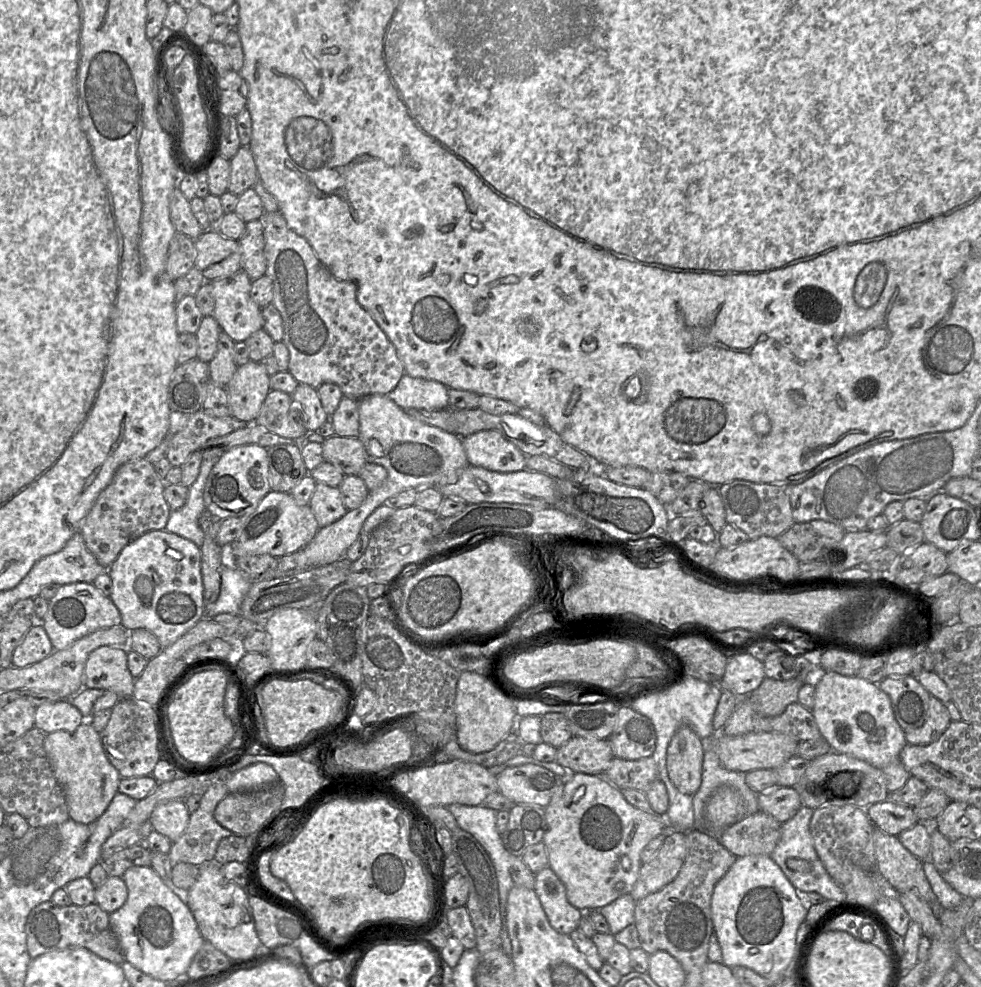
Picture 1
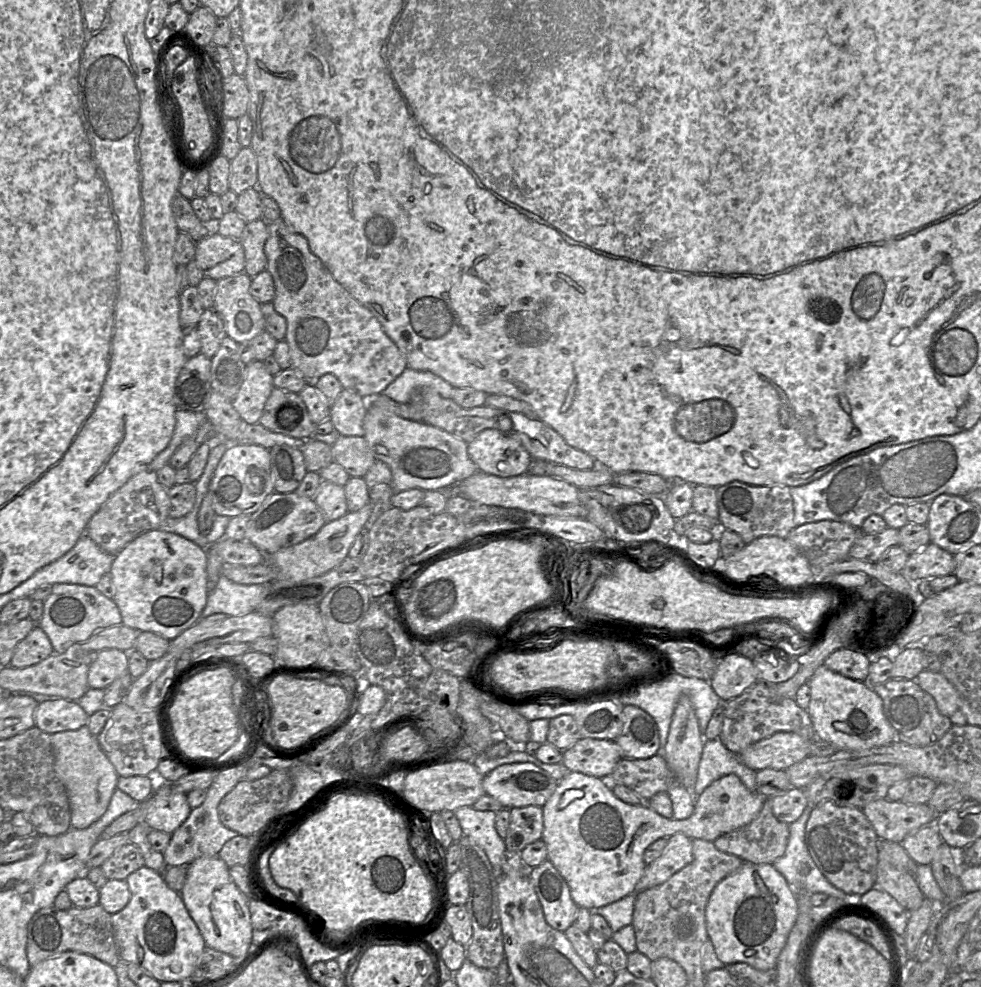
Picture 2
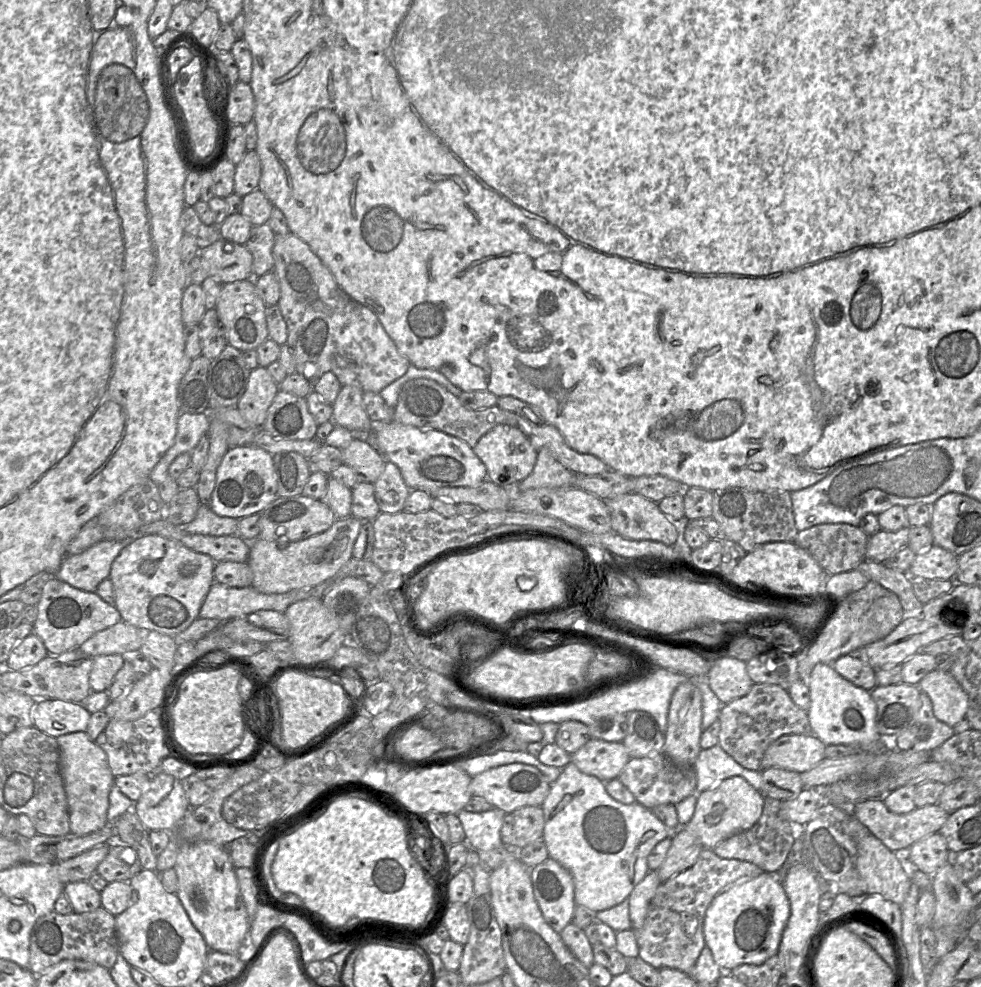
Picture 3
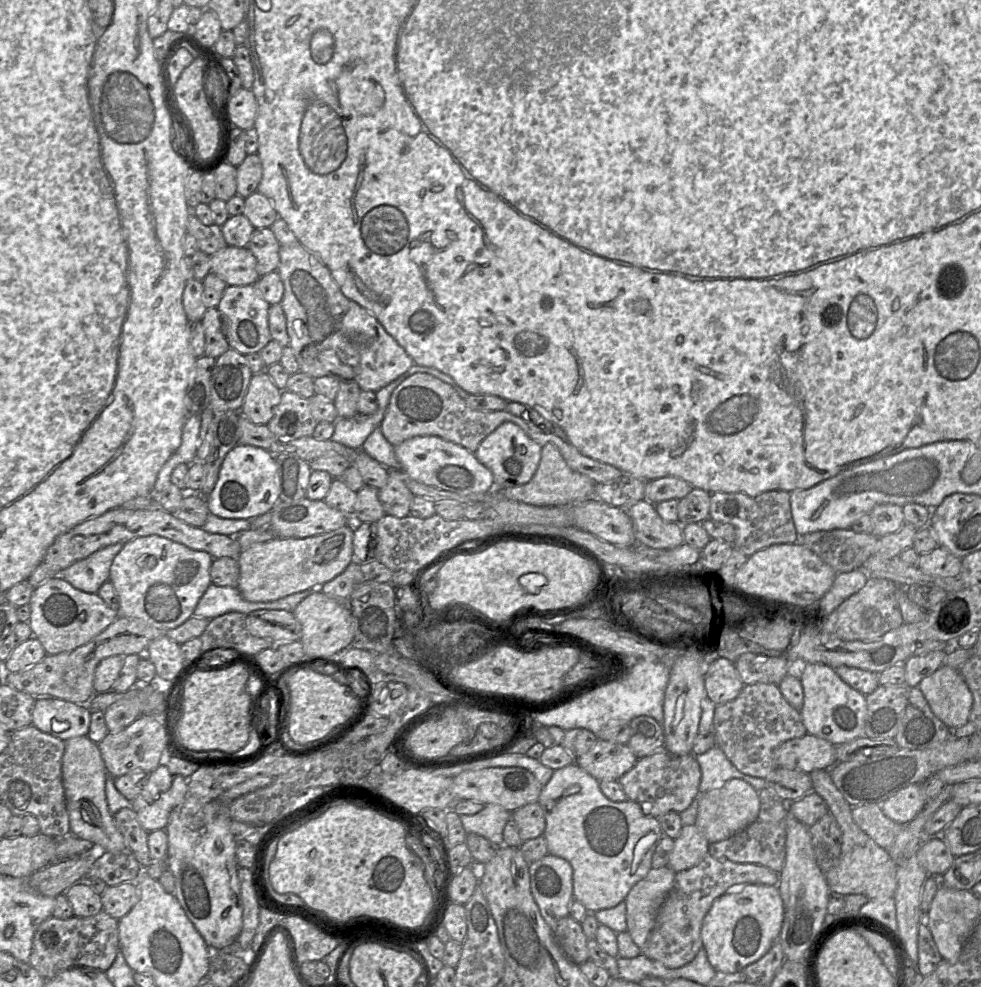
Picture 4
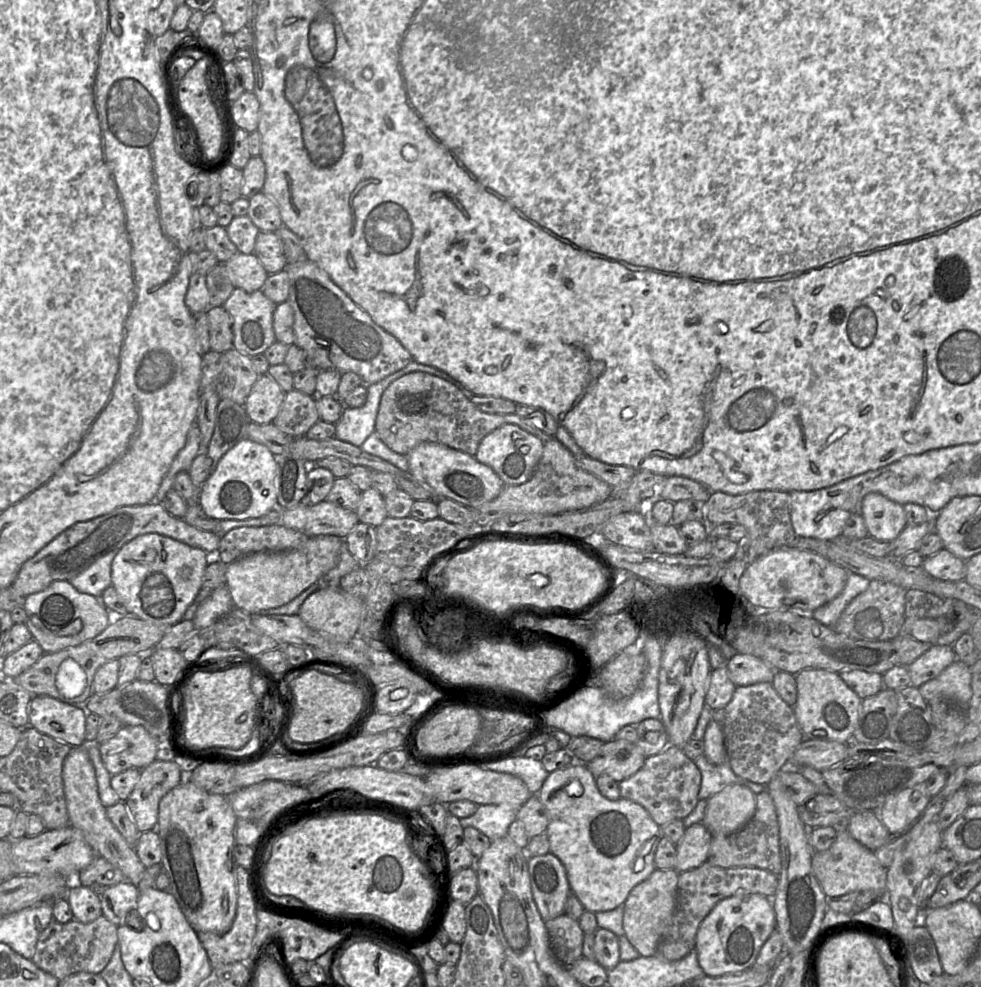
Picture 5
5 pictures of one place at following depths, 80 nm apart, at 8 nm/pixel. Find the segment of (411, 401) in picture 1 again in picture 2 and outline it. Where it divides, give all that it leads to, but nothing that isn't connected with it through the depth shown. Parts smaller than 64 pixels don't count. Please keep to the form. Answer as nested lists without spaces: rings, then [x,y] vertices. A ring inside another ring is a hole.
[[[407,367],[382,392],[398,403],[410,403],[412,393],[419,387],[430,387],[444,398],[452,399],[454,387],[440,376],[429,371],[417,371]]]

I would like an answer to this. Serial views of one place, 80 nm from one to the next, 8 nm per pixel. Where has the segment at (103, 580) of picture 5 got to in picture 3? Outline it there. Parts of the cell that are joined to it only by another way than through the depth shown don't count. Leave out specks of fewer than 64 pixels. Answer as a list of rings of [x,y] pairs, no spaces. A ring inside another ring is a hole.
[[[124,539],[118,541],[103,540],[85,551],[76,555],[66,555],[60,567],[53,574],[47,576],[55,576],[71,586],[86,592],[95,592],[98,585],[110,577],[110,571],[113,561],[133,539]]]

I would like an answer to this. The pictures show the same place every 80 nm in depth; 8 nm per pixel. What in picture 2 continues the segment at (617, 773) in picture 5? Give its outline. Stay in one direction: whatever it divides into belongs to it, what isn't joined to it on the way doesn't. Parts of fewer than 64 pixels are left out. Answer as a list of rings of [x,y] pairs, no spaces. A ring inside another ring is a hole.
[[[581,738],[562,751],[562,765],[566,771],[579,772],[597,778],[609,778],[622,758],[615,741]]]

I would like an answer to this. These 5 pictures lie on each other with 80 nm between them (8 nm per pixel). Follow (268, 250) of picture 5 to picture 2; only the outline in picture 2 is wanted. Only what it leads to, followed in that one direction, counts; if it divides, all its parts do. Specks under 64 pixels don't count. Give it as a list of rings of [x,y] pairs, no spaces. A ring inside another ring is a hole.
[[[264,219],[247,222],[240,237],[245,257],[244,272],[253,278],[267,268],[264,245],[268,238],[268,223]]]

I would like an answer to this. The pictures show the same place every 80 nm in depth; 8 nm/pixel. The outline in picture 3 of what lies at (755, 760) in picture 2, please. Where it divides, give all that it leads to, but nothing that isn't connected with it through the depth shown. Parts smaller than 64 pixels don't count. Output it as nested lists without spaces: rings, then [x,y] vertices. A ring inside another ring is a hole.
[[[788,734],[774,740],[764,752],[761,770],[771,767],[803,773],[825,758],[826,745],[814,734]]]

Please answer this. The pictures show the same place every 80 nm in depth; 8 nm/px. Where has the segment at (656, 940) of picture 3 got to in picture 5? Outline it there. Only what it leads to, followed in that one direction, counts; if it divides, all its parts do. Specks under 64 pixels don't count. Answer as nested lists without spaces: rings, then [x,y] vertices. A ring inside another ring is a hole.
[[[706,861],[695,869],[681,872],[678,877],[675,914],[656,954],[668,961],[684,958],[695,949],[698,928],[719,901],[737,893],[757,893],[772,899],[777,887],[778,876],[757,867],[721,868]]]

